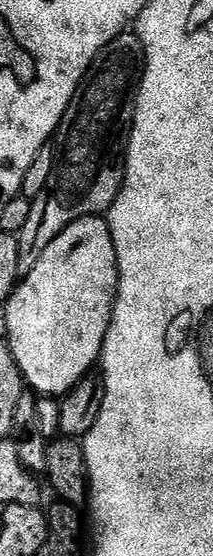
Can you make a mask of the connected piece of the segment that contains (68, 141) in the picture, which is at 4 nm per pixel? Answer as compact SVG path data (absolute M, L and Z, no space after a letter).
M125 32L116 41L111 42L102 52L98 52L92 69L78 84L72 97L72 103L60 121L54 135L55 147L52 164L52 175L46 180L46 188L37 198L31 199L30 220L26 220L26 228L18 235L20 240L20 255L18 268L21 275L28 274L34 264L38 264L38 256L46 252L46 248L70 224L79 218L91 218L103 215L114 204L118 192L124 183L124 159L126 157L126 142L132 128L132 111L136 108L136 91L140 89L142 77L142 47L135 33Z

